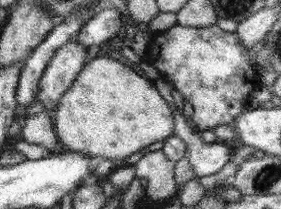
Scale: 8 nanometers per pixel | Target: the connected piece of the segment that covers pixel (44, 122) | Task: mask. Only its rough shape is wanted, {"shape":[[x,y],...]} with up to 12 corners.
{"shape":[[52,114],[26,116],[21,138],[47,147],[59,141]]}

